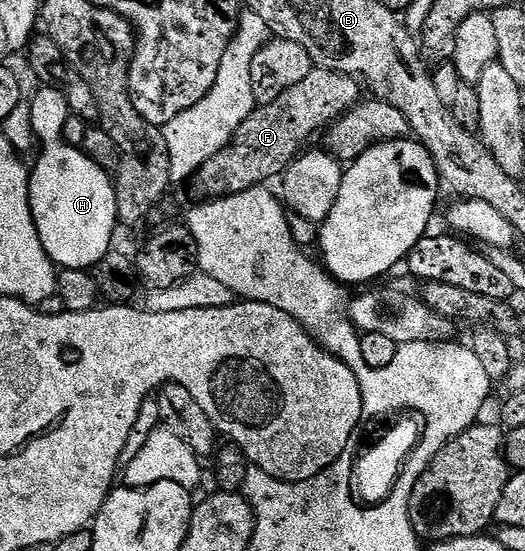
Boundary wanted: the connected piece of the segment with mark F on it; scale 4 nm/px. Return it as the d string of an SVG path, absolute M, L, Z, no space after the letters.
M315 67L301 83L295 83L292 87L288 87L288 91L284 91L284 95L272 99L272 103L255 107L248 115L248 119L244 119L244 123L240 123L240 127L234 132L233 139L220 152L212 155L205 163L198 166L196 182L198 181L198 189L203 193L203 198L228 197L231 193L243 193L249 189L265 186L270 183L266 181L272 180L273 177L274 180L281 178L286 168L307 148L306 140L313 133L321 134L339 117L343 117L348 110L358 104L360 100L358 85L359 82L346 73Z

